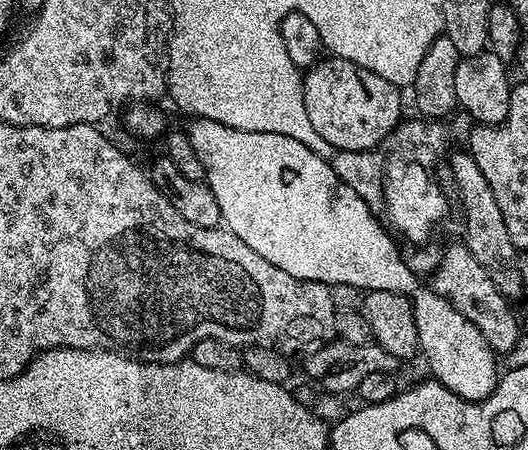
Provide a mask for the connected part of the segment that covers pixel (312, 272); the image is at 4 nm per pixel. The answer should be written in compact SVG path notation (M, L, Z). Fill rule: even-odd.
M201 117L189 120L187 123L189 124L186 125L188 138L204 168L204 181L214 191L214 199L218 199L220 220L231 233L238 235L238 239L242 239L242 243L246 243L246 247L250 247L250 251L258 251L258 255L262 255L262 259L266 259L266 263L274 263L274 267L282 267L282 271L286 271L286 275L294 275L300 281L320 281L327 286L349 284L350 287L361 291L377 289L378 291L394 291L406 295L410 298L414 307L414 323L418 323L420 353L422 354L422 361L424 357L429 371L432 372L429 374L441 385L445 385L450 391L454 391L454 395L458 395L467 401L481 401L496 390L498 354L490 347L490 343L486 343L486 339L482 339L482 331L478 331L478 327L474 327L474 323L470 323L470 319L466 319L466 315L462 315L462 311L458 311L453 305L446 303L446 299L442 299L442 295L438 295L427 284L420 285L419 279L412 274L411 267L404 262L399 247L392 242L391 235L380 226L381 218L372 213L370 207L366 207L366 203L362 203L362 199L358 195L358 191L354 191L354 187L350 187L346 183L342 183L342 179L338 179L331 160L327 156L319 157L312 145L298 143L298 139L290 139L290 135L242 131L234 127L226 127L222 123L214 123L212 119L202 119Z

